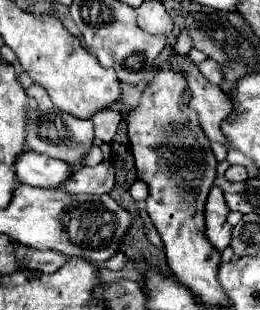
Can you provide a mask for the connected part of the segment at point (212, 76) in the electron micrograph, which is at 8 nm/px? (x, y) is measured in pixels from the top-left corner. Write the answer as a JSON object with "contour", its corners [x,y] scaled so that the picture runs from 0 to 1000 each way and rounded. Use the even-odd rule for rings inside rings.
{"contour":[[[792,194],[792,200],[777,200],[777,206],[762,213],[762,226],[800,252],[800,265],[815,265],[815,271],[831,271],[831,277],[846,277],[846,271],[862,265],[854,213],[831,206],[823,194]]]}

